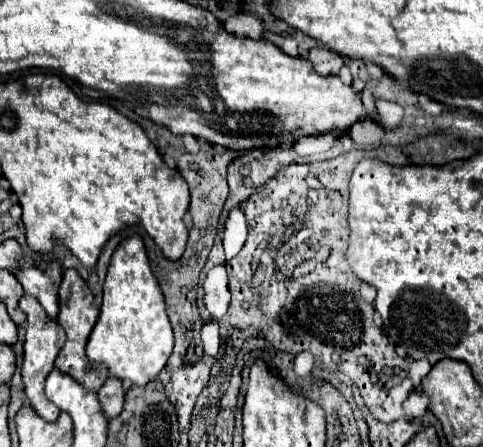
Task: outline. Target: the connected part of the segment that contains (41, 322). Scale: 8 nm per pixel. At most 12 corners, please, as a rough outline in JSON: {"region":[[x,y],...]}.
{"region":[[24,295],[28,315],[22,379],[40,417],[56,421],[60,409],[44,381],[62,349],[64,329],[38,299]]}

